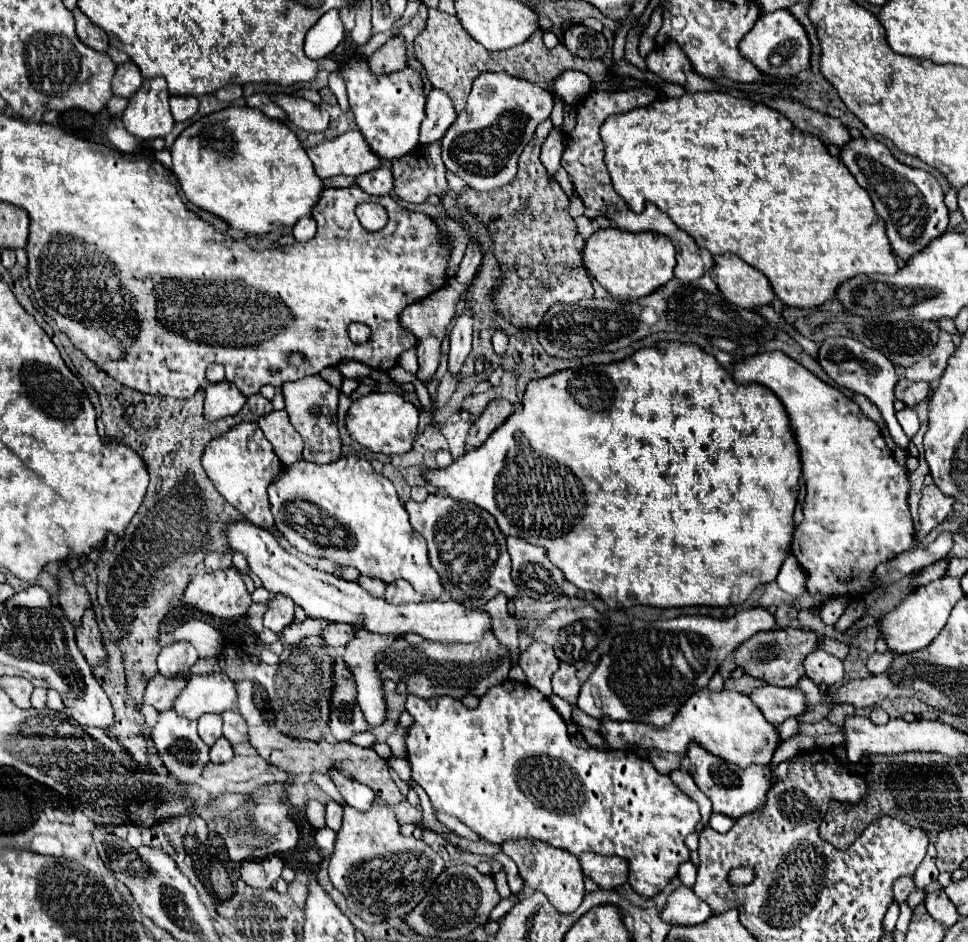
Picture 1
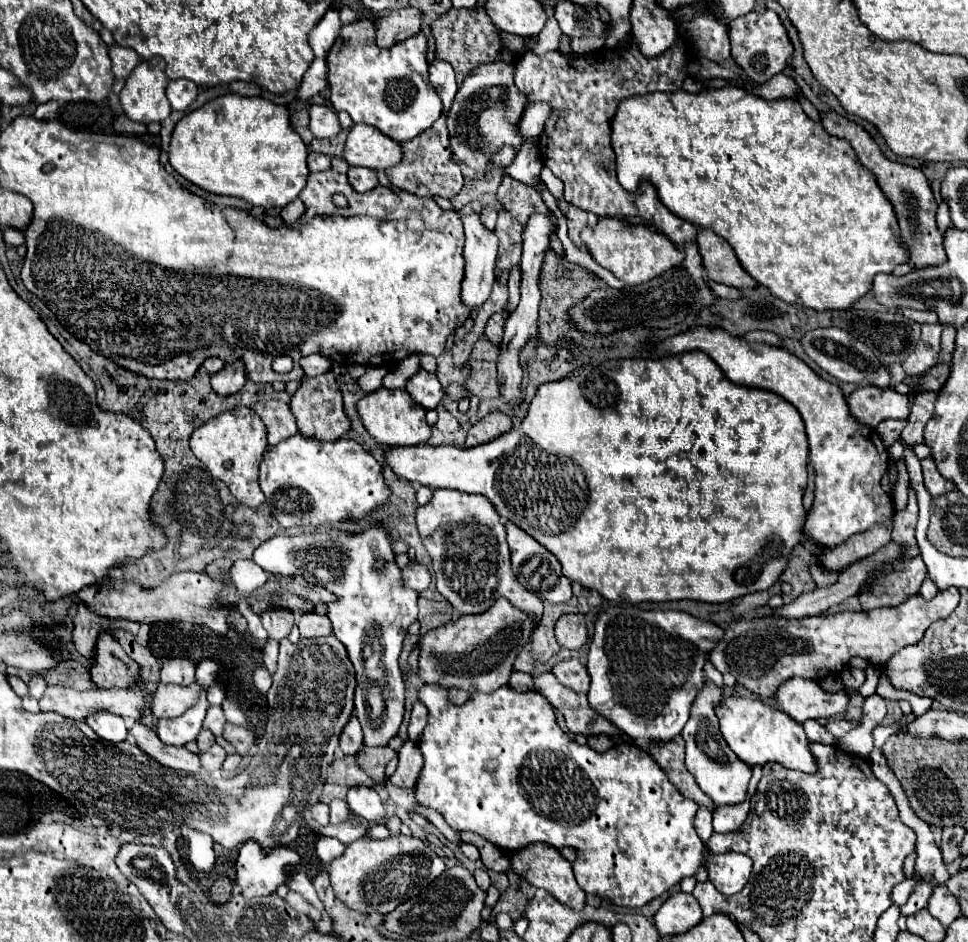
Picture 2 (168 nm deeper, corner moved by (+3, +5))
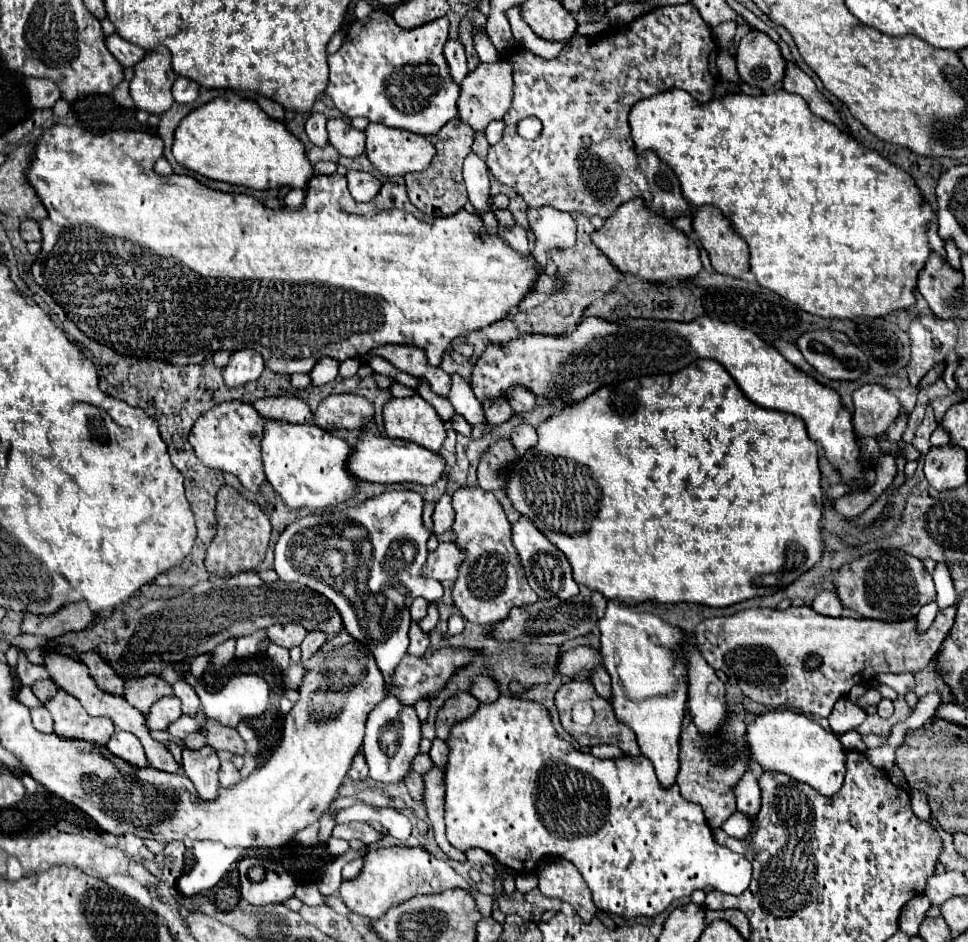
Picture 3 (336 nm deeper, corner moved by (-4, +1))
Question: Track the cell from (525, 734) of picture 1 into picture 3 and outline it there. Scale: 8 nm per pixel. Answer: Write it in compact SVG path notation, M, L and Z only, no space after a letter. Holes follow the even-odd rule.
M500 695L494 703L480 703L480 707L476 709L474 715L452 725L450 737L446 739L446 745L448 745L448 763L444 769L446 837L448 837L450 845L460 849L460 851L466 851L468 847L480 847L480 849L488 851L490 855L494 855L500 861L500 865L504 865L516 873L534 873L540 859L544 859L546 855L560 855L562 859L568 859L576 865L576 869L584 877L588 889L592 891L592 897L594 897L594 903L598 909L602 909L606 913L622 915L626 919L638 917L638 915L654 917L654 915L662 913L674 899L688 897L692 891L704 889L708 885L714 887L716 891L730 893L730 895L742 895L746 891L746 887L750 885L750 877L752 877L750 861L744 855L738 855L738 853L734 853L734 851L730 851L714 841L712 831L704 819L702 807L698 803L682 799L676 783L670 787L662 787L656 773L654 773L650 759L646 759L644 755L638 755L638 757L624 755L618 759L598 759L592 753L582 753L582 751L574 749L568 741L564 741L556 735L550 713L542 703L520 699L514 695Z

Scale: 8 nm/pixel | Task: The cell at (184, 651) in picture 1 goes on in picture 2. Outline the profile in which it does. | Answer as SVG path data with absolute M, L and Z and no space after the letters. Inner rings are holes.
M165 659L161 667L161 683L191 685L195 681L195 665L189 659Z

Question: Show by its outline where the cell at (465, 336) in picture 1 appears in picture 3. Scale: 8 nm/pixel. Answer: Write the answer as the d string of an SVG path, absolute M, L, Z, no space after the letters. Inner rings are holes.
M470 153L464 159L464 183L468 189L468 199L472 207L476 209L476 215L484 223L484 233L482 235L498 235L498 221L494 211L488 205L490 199L490 185L488 185L488 167L486 163Z

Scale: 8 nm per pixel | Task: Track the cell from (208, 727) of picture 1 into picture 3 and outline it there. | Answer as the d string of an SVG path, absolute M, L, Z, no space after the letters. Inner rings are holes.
M212 747L202 749L186 749L182 753L184 773L194 781L198 795L202 799L214 799L218 791L216 771L220 767L220 759Z

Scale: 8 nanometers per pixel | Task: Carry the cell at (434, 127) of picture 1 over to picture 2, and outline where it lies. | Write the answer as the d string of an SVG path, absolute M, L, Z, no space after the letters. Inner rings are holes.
M433 59L431 67L429 67L429 81L437 89L441 101L443 101L443 109L447 111L457 93L457 83L455 83L455 73L453 73L451 63L447 63L445 59Z

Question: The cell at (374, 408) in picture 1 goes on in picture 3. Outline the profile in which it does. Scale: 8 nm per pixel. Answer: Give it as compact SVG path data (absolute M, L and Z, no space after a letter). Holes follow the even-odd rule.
M420 395L390 399L382 409L382 417L388 437L418 443L434 453L440 451L446 439L442 417Z

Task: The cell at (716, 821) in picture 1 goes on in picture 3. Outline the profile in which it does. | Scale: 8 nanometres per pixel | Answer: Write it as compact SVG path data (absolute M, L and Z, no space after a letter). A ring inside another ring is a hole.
M736 811L730 819L726 819L724 823L722 823L722 829L730 835L730 837L736 837L736 839L744 839L748 833L750 833L750 829L752 829L752 825L754 825L754 821L750 821L744 813L740 813L740 811Z

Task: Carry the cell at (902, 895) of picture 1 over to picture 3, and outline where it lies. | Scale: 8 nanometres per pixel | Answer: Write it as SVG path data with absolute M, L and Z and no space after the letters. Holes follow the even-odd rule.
M912 791L912 811L918 819L930 821L930 809L926 805L926 795L920 791Z

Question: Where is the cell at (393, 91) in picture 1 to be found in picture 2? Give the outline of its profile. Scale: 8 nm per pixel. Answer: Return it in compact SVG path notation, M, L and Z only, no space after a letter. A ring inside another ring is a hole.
M359 19L349 25L343 25L339 39L331 47L327 55L327 81L331 87L331 105L335 111L347 111L355 123L367 123L383 131L387 137L403 143L413 139L415 135L429 129L439 115L443 113L441 99L437 91L431 87L427 75L429 75L429 63L427 63L427 37L423 33L413 35L411 39L405 39L401 43L395 43L393 47L381 49L375 43L375 23L371 19Z

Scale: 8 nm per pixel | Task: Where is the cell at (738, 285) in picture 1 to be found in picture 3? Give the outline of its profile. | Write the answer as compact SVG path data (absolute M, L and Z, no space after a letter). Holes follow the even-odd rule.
M716 207L694 209L692 227L700 237L702 247L708 251L716 273L742 277L750 271L748 245L734 231L730 231L730 225Z

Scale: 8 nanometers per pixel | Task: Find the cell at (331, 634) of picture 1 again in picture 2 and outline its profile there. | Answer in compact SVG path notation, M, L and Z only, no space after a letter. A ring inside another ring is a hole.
M305 613L305 615L301 615L297 627L299 627L301 639L325 637L325 635L331 635L333 633L327 615L319 615L319 613Z

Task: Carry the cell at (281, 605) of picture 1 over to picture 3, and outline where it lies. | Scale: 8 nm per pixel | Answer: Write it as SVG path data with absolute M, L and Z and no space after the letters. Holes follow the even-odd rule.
M288 623L288 625L272 625L266 629L268 631L268 639L276 645L282 645L286 649L292 649L294 645L300 645L306 631L302 631L302 627L298 627L298 623Z

